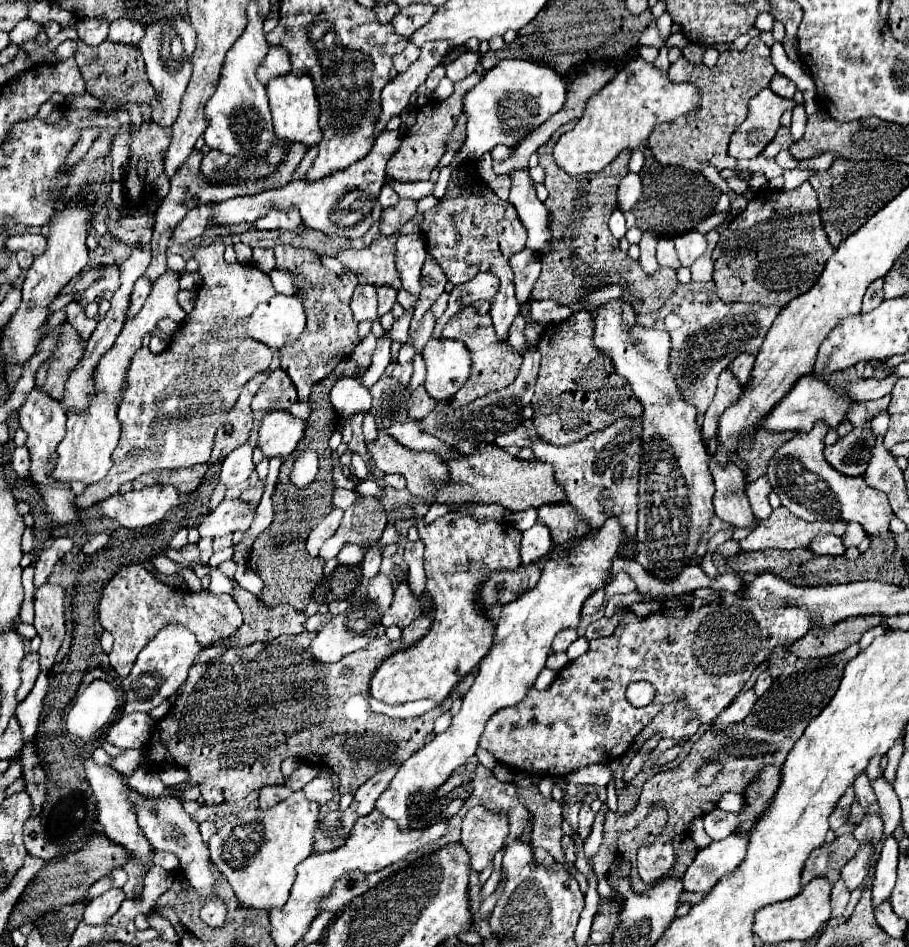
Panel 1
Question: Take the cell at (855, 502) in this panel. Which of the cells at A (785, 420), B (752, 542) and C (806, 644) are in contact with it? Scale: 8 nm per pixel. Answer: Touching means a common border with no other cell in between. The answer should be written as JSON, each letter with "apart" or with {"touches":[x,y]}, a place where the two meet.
{"A":{"touches":[813,426]},"B":{"touches":[812,520]},"C":"apart"}

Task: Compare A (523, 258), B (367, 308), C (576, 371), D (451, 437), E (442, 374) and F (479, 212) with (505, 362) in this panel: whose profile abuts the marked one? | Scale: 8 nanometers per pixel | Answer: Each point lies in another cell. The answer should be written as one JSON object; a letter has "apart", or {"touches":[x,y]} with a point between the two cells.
{"A":"apart","B":"apart","C":"apart","D":{"touches":[490,392]},"E":{"touches":[471,362]},"F":{"touches":[494,329]}}

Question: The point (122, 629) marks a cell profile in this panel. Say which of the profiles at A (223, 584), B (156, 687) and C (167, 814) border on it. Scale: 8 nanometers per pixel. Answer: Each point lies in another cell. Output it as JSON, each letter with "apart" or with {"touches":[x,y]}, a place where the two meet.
{"A":{"touches":[217,594]},"B":{"touches":[155,636]},"C":"apart"}

